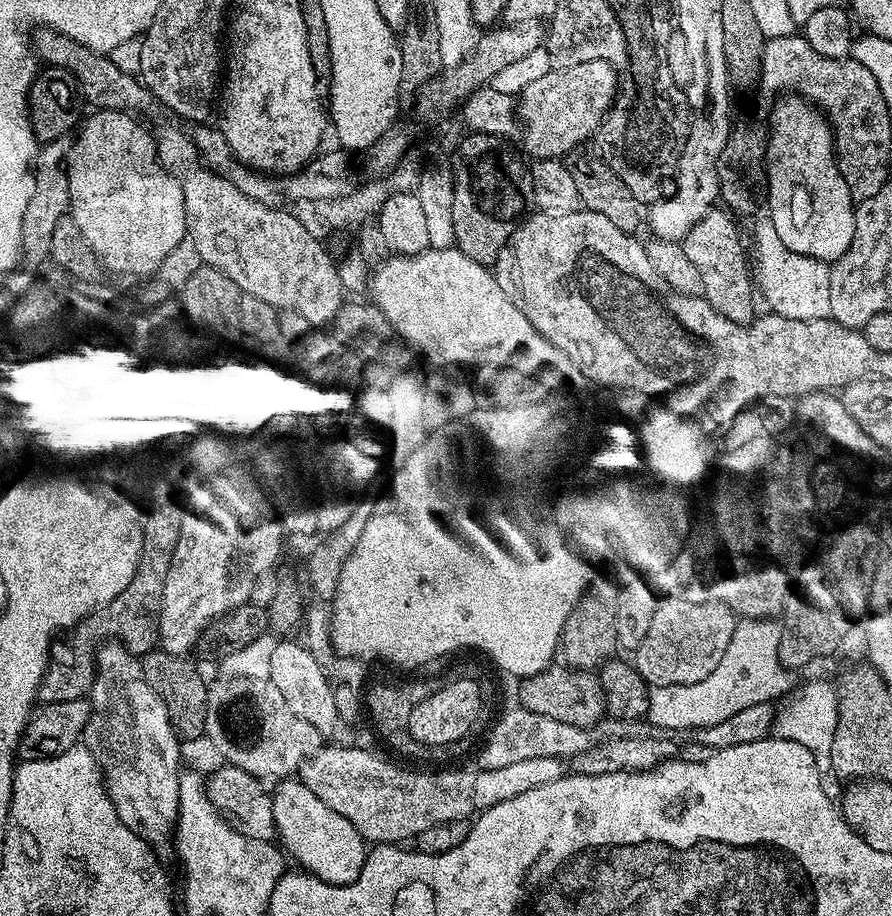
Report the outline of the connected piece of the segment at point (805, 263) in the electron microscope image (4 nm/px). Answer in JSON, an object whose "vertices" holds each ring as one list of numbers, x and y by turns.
{"vertices":[[761,215,754,224,756,260,754,256,754,280,775,315,794,318,795,321,814,321,830,318,831,267,820,259,795,254,778,238,772,218]]}

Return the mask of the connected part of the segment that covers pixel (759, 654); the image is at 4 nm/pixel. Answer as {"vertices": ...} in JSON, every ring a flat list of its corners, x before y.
{"vertices":[[740,622,734,630,734,638,730,638,730,646,726,646,726,654,714,666,714,674,710,678,702,678,702,682,690,686,658,686,648,689,647,723,656,728,669,728,672,732,680,732,683,728,699,730,709,728,718,722,726,722,726,718,738,714,738,710,746,710,748,706,776,702,779,696,788,692,789,669,780,661,780,625,776,622]]}

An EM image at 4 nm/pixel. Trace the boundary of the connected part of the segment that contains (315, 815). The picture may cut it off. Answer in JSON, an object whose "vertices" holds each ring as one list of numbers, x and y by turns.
{"vertices":[[285,778,271,789,270,795,279,843,291,859,293,856,300,863,297,865,303,871,309,872,311,876,316,876,322,882,332,884,336,888,354,882,358,878,358,874,362,874,364,859,368,857,369,853,364,837,358,834,358,830,354,830,354,826,350,826,350,822,346,818,342,818,342,814,330,810,330,806,326,806,326,802,322,802,322,798,318,798,318,794,314,794,314,790,310,790,310,786,306,786,299,778]]}

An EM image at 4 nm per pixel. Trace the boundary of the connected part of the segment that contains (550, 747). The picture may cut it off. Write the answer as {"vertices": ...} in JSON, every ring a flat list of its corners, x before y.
{"vertices":[[514,712,510,716,504,718,504,722,496,728,492,740,490,740,490,748,484,752,482,760,486,766,502,766,502,764,510,764,516,762,520,758,528,758,528,756,542,757,558,757,568,760,576,755,591,751,600,743,605,741,603,723,595,724,590,728,582,728,578,726,569,726,566,722,555,721,554,718,545,716,534,716,528,712]]}

